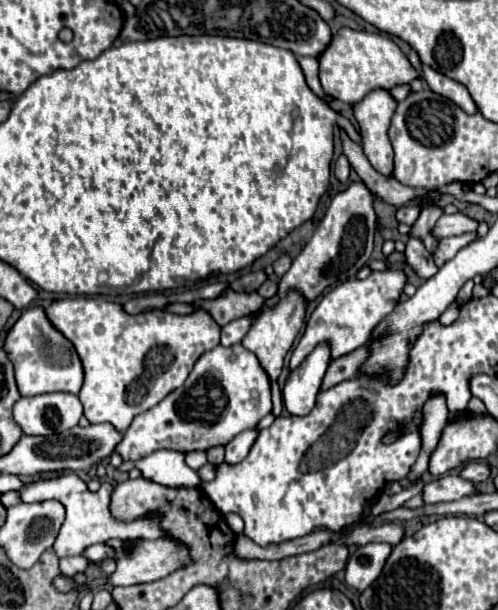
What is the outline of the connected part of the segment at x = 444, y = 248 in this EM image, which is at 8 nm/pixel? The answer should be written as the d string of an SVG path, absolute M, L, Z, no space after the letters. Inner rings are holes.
M462 234L462 236L452 236L452 238L444 238L438 244L438 250L434 252L434 262L438 266L446 264L462 246L470 244L476 238L476 234Z

